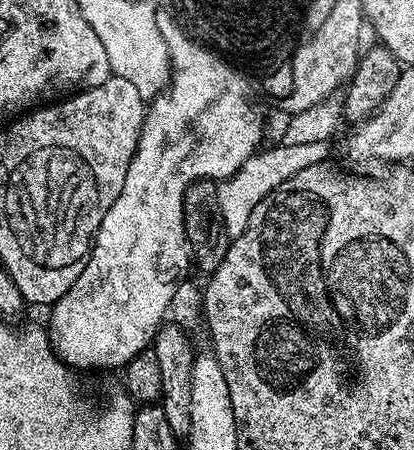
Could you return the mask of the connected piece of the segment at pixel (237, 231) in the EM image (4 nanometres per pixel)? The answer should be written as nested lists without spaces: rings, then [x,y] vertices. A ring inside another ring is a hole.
[[[329,141],[303,143],[302,146],[290,146],[277,143],[275,146],[264,146],[255,152],[229,180],[219,181],[218,206],[222,206],[222,222],[226,226],[229,237],[240,236],[246,230],[246,222],[250,222],[250,214],[254,214],[254,206],[262,202],[275,188],[282,186],[298,170],[306,170],[306,166],[325,163],[329,159],[331,145]]]

